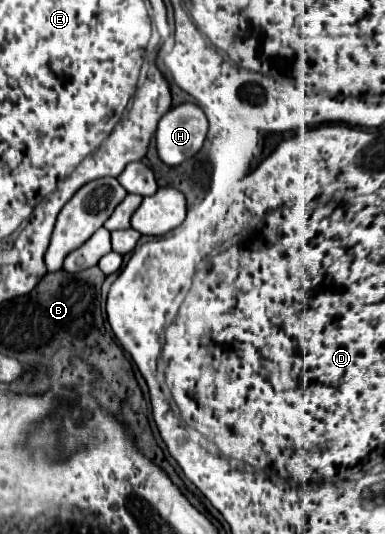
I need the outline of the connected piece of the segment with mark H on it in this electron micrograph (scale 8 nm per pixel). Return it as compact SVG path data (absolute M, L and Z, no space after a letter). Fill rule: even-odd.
M182 103L172 107L158 123L156 149L166 165L180 165L194 157L208 131L208 119L204 111L194 103Z

